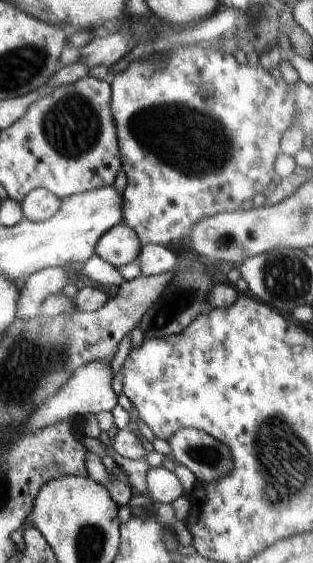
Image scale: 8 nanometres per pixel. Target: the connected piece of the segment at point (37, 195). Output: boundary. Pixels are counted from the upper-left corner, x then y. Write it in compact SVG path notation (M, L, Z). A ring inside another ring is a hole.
M35 189L19 203L21 211L28 221L45 222L59 212L62 201L47 189Z

